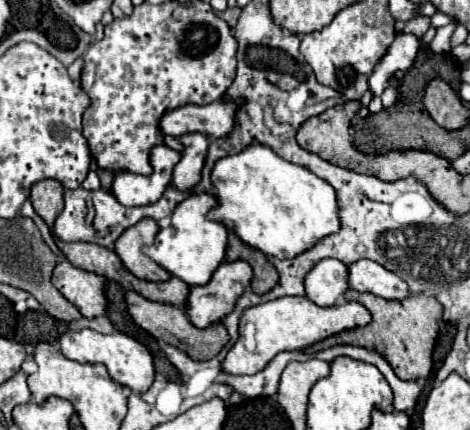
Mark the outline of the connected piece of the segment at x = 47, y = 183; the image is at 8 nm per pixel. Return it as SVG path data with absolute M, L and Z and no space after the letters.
M41 180L31 188L29 200L35 212L51 228L55 216L63 210L63 186L57 180Z

